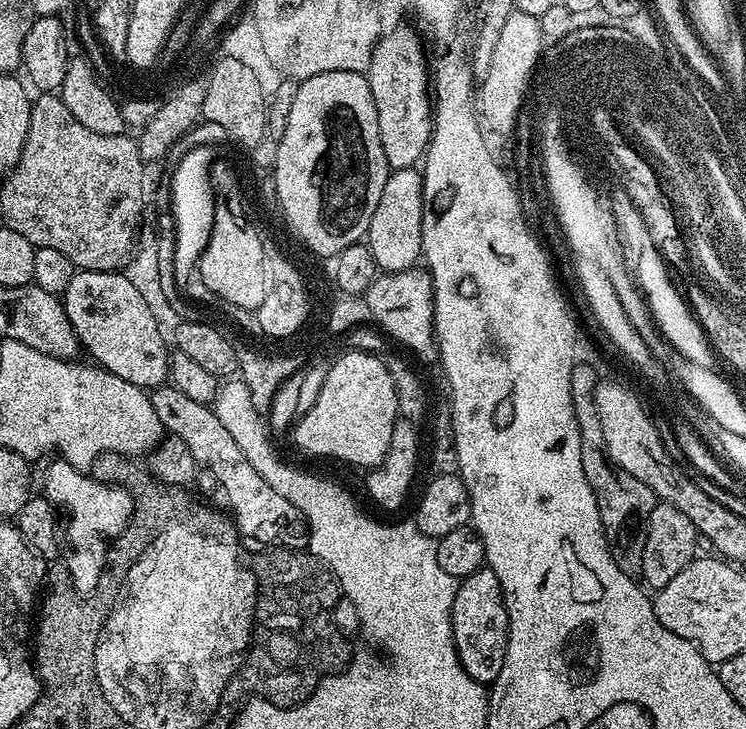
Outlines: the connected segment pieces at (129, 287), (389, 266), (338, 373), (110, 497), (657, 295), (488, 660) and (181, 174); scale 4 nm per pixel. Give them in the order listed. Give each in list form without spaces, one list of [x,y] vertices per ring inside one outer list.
[[[78,270],[74,278],[70,278],[70,286],[62,294],[66,318],[70,318],[70,326],[74,326],[74,334],[79,347],[84,348],[93,356],[99,367],[105,368],[110,374],[130,382],[145,390],[159,388],[168,380],[168,361],[170,359],[170,344],[164,341],[160,333],[160,324],[152,313],[146,297],[140,293],[140,288],[123,271],[115,272],[85,272]]]
[[[419,167],[389,171],[378,210],[370,218],[366,243],[381,273],[401,272],[417,267],[422,256],[422,214],[424,213],[424,173]]]
[[[348,352],[331,361],[331,368],[322,384],[321,393],[310,410],[295,421],[296,444],[300,450],[315,446],[313,457],[344,456],[348,464],[363,464],[370,470],[384,463],[384,456],[390,446],[390,438],[398,419],[394,382],[387,370],[385,361],[368,352]]]
[[[59,458],[52,462],[48,468],[46,495],[66,517],[62,528],[63,567],[77,593],[87,594],[98,586],[104,573],[104,563],[108,561],[108,550],[128,525],[132,516],[132,495],[127,488],[121,488],[115,482],[95,480],[87,471],[70,466],[70,462]]]
[[[654,240],[649,242],[648,248],[642,248],[639,267],[634,279],[648,302],[648,308],[652,311],[652,319],[656,322],[659,335],[665,336],[672,343],[673,350],[680,352],[676,354],[679,354],[683,359],[690,361],[691,364],[707,368],[711,361],[708,359],[713,359],[714,356],[713,349],[709,345],[703,326],[696,319],[689,301],[683,295],[680,297],[679,290],[672,285],[672,280],[668,277],[668,268],[664,265],[664,256],[660,251],[661,249]]]
[[[480,568],[457,583],[452,607],[452,633],[466,674],[479,684],[495,684],[502,662],[506,662],[508,611],[504,605],[504,591],[492,568]]]
[[[199,147],[186,154],[182,162],[173,167],[172,205],[170,211],[175,218],[174,274],[177,287],[186,284],[189,271],[199,265],[201,254],[209,242],[210,230],[213,229],[214,210],[216,209],[215,192],[212,188],[211,171],[214,163],[213,147]]]

